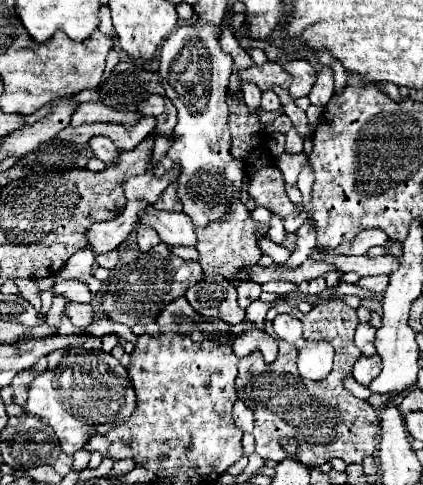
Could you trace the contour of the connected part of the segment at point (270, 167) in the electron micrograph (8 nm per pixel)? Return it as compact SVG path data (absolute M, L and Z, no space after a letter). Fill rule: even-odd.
M243 98L241 100L229 100L229 124L231 124L231 134L233 134L233 156L239 160L247 160L247 168L249 168L249 196L257 200L257 206L265 206L267 210L279 214L285 222L285 230L289 234L295 234L303 222L307 220L307 212L303 208L303 204L293 204L287 194L285 194L285 182L283 182L283 174L279 172L279 168L275 166L273 156L267 150L267 136L263 134L263 142L261 142L261 124L257 118L257 112L249 112L249 108L245 106Z

